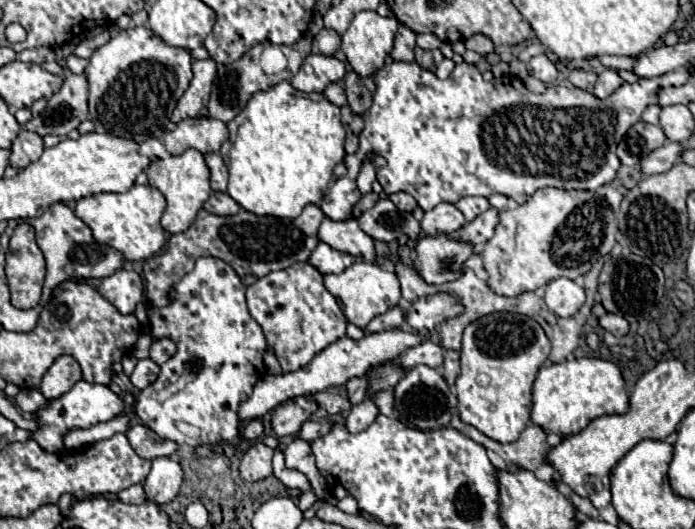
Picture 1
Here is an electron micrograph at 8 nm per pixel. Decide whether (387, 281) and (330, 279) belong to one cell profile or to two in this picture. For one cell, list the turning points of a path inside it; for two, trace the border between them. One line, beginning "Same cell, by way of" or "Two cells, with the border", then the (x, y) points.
Same cell, by way of (371, 281), (343, 284)

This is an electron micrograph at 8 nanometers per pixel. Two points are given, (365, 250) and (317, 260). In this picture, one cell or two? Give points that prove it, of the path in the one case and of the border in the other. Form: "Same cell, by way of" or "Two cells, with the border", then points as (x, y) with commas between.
Two cells, with the border (320, 241), (326, 242), (329, 246), (331, 246), (331, 248), (339, 250), (339, 252), (351, 254), (351, 256), (358, 258), (358, 261)

